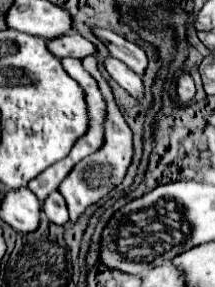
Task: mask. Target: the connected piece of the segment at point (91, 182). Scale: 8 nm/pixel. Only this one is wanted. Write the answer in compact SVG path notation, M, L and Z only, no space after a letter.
M85 57L85 59L81 59L81 63L85 65L85 71L89 71L89 75L95 77L95 81L99 85L99 91L103 95L103 101L105 101L105 141L103 141L101 149L97 149L97 153L91 153L89 157L85 157L85 161L79 161L71 169L69 177L65 177L65 181L61 181L61 185L59 185L59 193L65 197L71 221L75 221L87 205L93 205L95 201L99 201L103 195L107 195L113 187L117 187L123 181L125 171L131 165L131 157L133 157L131 129L127 127L121 111L117 109L107 81L101 77L101 71L97 69L97 59L95 57Z

